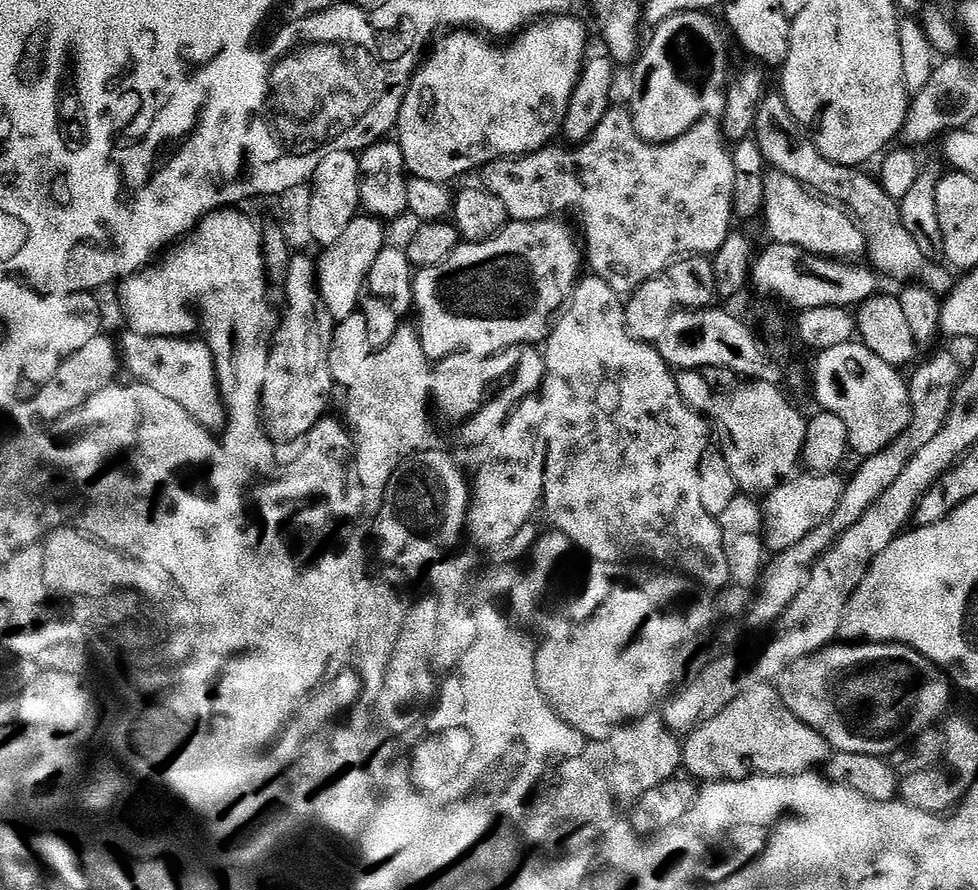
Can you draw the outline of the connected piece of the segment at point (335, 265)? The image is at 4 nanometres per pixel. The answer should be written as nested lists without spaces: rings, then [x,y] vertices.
[[[367,214],[357,215],[354,222],[350,224],[346,234],[338,240],[331,250],[323,253],[324,257],[318,260],[318,287],[320,296],[324,299],[324,305],[330,310],[332,319],[339,322],[350,318],[358,310],[362,295],[365,291],[370,266],[374,266],[374,258],[382,254],[386,246],[384,240],[385,225],[374,216]]]

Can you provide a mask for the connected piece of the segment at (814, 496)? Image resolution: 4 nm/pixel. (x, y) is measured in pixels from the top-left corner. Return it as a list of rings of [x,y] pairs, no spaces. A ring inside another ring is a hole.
[[[836,472],[797,474],[785,484],[779,484],[773,492],[767,493],[762,500],[767,551],[775,554],[790,550],[790,546],[798,546],[798,542],[802,542],[806,534],[828,521],[842,502],[845,483],[845,477],[840,477]]]

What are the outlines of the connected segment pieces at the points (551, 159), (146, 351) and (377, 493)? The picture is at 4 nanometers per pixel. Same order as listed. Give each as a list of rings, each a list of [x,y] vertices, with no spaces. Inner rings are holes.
[[[613,106],[608,109],[608,112],[602,118],[602,122],[598,122],[598,130],[594,130],[594,134],[590,134],[590,138],[585,140],[583,144],[563,146],[564,148],[549,146],[539,148],[537,152],[532,152],[528,156],[495,160],[494,163],[487,165],[486,171],[483,173],[483,175],[485,174],[483,183],[489,192],[493,192],[495,196],[502,198],[502,204],[506,206],[509,217],[512,220],[547,220],[551,216],[560,218],[565,215],[563,212],[569,212],[570,215],[576,216],[577,221],[575,220],[575,223],[577,225],[580,223],[584,227],[582,240],[586,245],[586,264],[590,269],[591,275],[602,278],[616,292],[631,294],[646,281],[667,273],[673,262],[685,256],[708,256],[709,254],[715,254],[722,244],[726,242],[726,238],[734,230],[734,224],[732,224],[732,220],[734,221],[732,203],[734,202],[734,176],[736,171],[732,161],[732,148],[728,141],[724,139],[724,125],[719,115],[702,118],[690,130],[686,130],[686,134],[682,134],[670,142],[665,144],[647,144],[636,132],[631,111],[624,110],[624,112],[619,112],[618,108]]]
[[[128,330],[125,331],[124,337],[119,337],[118,340],[118,352],[122,357],[123,367],[126,369],[126,372],[129,372],[134,379],[140,380],[139,382],[143,387],[153,388],[154,390],[159,390],[161,394],[165,395],[166,398],[171,398],[173,402],[178,402],[178,406],[182,406],[182,410],[186,410],[186,414],[190,414],[203,428],[209,430],[220,430],[223,429],[224,425],[228,423],[228,412],[224,408],[224,399],[220,393],[220,383],[216,380],[216,359],[212,353],[212,348],[205,342],[203,339],[200,340],[188,340],[192,338],[185,338],[184,336],[143,336],[137,332]]]
[[[401,326],[398,334],[394,334],[393,341],[390,346],[385,348],[378,348],[373,351],[370,358],[366,358],[364,369],[360,372],[360,377],[354,382],[354,386],[350,389],[350,396],[352,401],[348,404],[348,416],[346,415],[347,423],[350,425],[351,431],[354,433],[356,441],[356,465],[358,466],[358,482],[362,482],[362,490],[364,491],[364,502],[369,509],[379,509],[383,505],[393,483],[394,477],[400,471],[402,465],[411,460],[418,452],[425,451],[429,447],[428,439],[432,436],[432,420],[428,417],[428,404],[430,408],[430,401],[433,399],[432,394],[432,374],[434,371],[433,361],[428,359],[426,350],[423,349],[420,341],[420,333],[415,327],[408,328],[408,326]]]

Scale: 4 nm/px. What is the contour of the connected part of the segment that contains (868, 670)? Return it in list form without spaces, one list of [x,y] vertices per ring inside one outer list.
[[[840,642],[821,649],[813,657],[806,674],[802,675],[800,684],[794,689],[794,711],[802,718],[802,722],[822,734],[829,749],[836,751],[837,748],[840,754],[850,756],[892,758],[895,752],[903,753],[909,745],[919,741],[923,732],[930,731],[947,714],[952,704],[952,692],[954,688],[949,677],[910,646]]]

